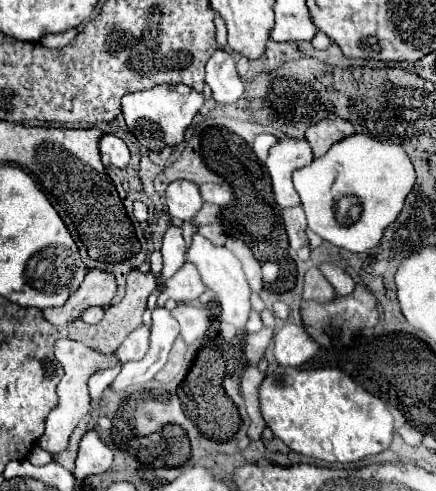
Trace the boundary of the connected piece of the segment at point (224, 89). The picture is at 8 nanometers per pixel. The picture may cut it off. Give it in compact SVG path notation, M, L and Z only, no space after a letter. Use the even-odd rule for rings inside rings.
M218 48L206 64L206 84L212 88L218 104L232 104L244 94L244 82L238 76L236 60L226 48Z

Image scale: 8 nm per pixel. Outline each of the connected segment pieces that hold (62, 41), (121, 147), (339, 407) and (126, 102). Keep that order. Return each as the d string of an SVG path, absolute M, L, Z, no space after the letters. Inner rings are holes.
M76 28L66 30L66 32L62 32L62 34L48 34L48 36L42 36L42 38L40 38L40 44L42 44L42 46L48 46L48 48L64 48L64 46L68 46L68 44L74 40L76 34L78 34Z
M104 134L102 138L100 138L100 152L102 154L106 154L108 158L110 158L110 164L112 166L116 166L116 168L126 168L126 164L128 164L128 160L130 160L130 150L128 150L128 146L124 144L124 140L120 140L118 136L114 136L114 134Z
M278 366L276 370L268 372L260 384L260 406L262 416L272 428L274 436L280 438L290 450L332 464L358 462L376 456L390 446L394 434L392 414L388 412L386 402L366 392L356 380L338 368L299 369Z
M160 84L150 90L140 90L124 96L122 114L128 130L150 152L160 152L166 146L176 146L184 140L184 130L192 124L192 118L204 104L204 94L186 84Z

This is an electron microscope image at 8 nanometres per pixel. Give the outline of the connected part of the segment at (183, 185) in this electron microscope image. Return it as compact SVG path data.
M176 180L176 182L170 182L166 188L166 204L168 204L168 214L172 218L188 222L198 214L204 200L194 182Z

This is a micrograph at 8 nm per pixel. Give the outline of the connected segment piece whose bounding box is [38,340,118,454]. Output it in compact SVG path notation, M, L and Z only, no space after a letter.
M58 340L54 344L54 354L56 354L56 360L62 364L64 368L64 376L58 384L58 404L56 408L48 414L46 418L46 430L40 438L40 448L52 452L52 454L58 454L62 450L66 450L68 446L68 438L72 434L72 430L78 426L80 418L86 416L90 412L90 392L88 392L88 380L98 372L98 370L104 370L104 368L112 368L118 358L114 354L100 354L88 346L84 346L82 342L74 342L74 340Z

